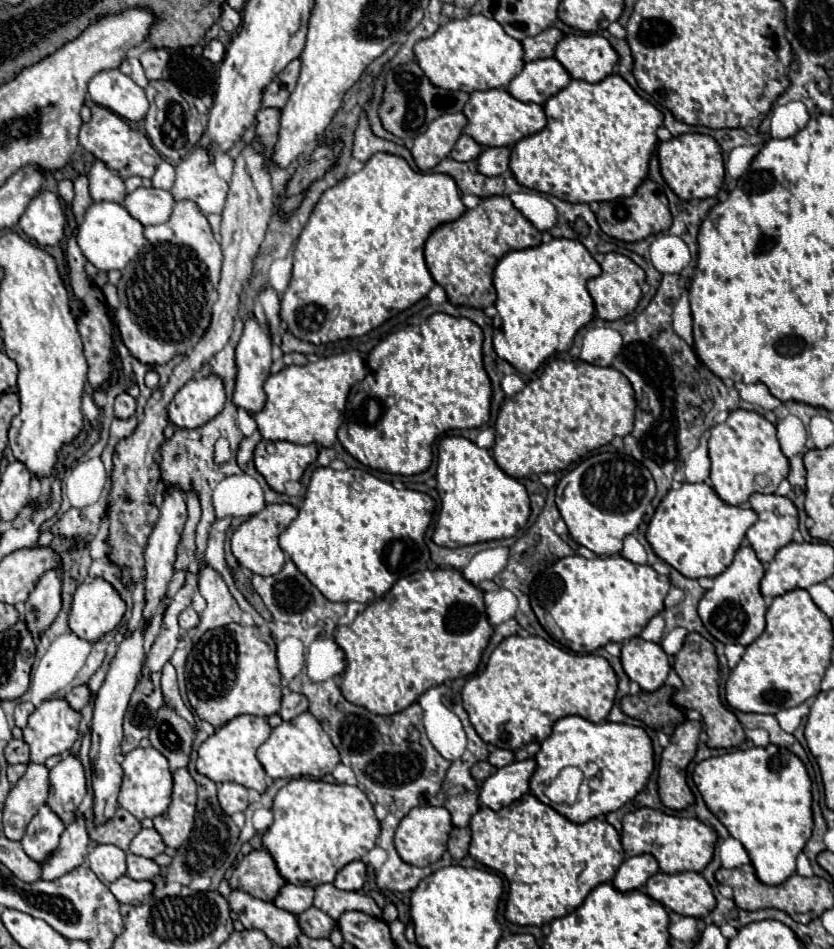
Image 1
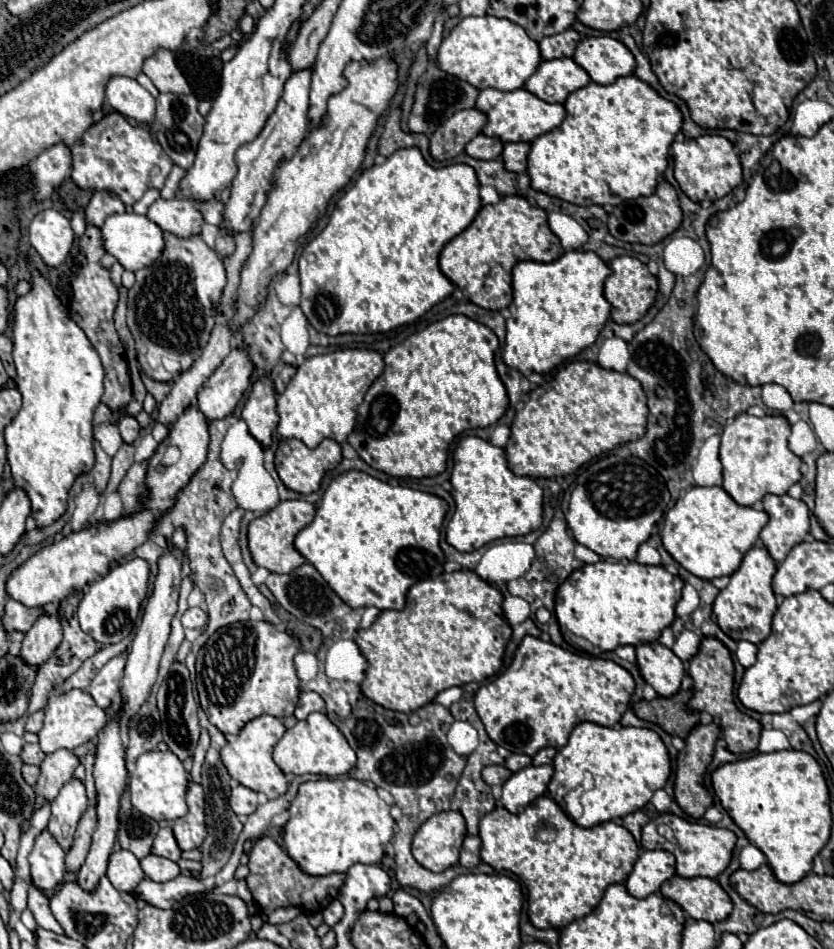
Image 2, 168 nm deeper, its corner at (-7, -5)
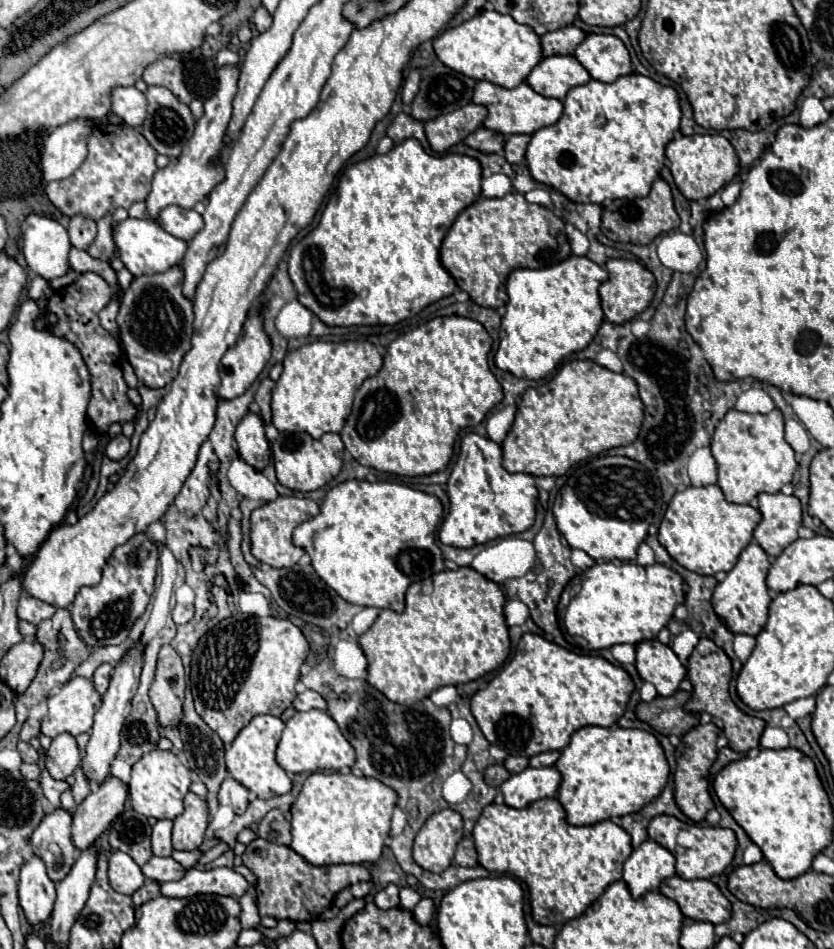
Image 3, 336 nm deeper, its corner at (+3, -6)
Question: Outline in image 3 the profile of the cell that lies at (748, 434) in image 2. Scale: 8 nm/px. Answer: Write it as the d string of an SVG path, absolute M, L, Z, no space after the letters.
M730 410L714 430L712 456L718 464L718 486L732 504L748 504L760 492L780 492L798 468L794 450L784 440L784 420L780 410L770 414L746 414Z

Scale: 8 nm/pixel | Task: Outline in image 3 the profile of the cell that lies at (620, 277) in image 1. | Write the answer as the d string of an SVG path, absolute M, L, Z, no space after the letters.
M612 258L606 262L608 270L608 280L600 286L600 298L602 298L602 310L608 322L612 324L622 324L630 322L634 316L644 312L656 292L656 280L650 270L640 266L636 260L622 260L622 258Z

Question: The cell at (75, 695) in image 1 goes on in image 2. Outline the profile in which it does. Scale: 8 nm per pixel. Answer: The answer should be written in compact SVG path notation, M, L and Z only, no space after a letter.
M114 657L110 659L100 671L98 675L92 679L92 683L88 685L88 693L94 697L94 701L108 709L112 705L112 701L120 695L120 685L122 685L122 673L124 673L124 663L126 657Z

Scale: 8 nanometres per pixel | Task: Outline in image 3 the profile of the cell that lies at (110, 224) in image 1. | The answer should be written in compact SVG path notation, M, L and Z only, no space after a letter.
M126 218L124 222L120 222L118 226L112 228L112 238L114 238L114 246L118 248L120 260L124 262L124 266L134 274L156 274L156 272L164 272L174 264L180 264L180 260L184 258L186 252L186 242L168 234L166 230L162 230L154 220L150 218Z

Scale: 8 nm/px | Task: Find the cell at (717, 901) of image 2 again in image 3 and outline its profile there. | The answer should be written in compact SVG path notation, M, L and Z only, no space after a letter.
M672 876L666 878L658 890L674 900L686 918L712 924L722 924L730 918L730 902L710 880L684 880Z

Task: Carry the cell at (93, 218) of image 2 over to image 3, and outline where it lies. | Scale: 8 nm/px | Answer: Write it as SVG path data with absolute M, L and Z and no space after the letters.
M76 214L76 216L70 218L68 234L70 234L72 246L82 248L82 250L88 250L88 246L96 238L96 222L90 220L90 218L84 218L82 214Z

